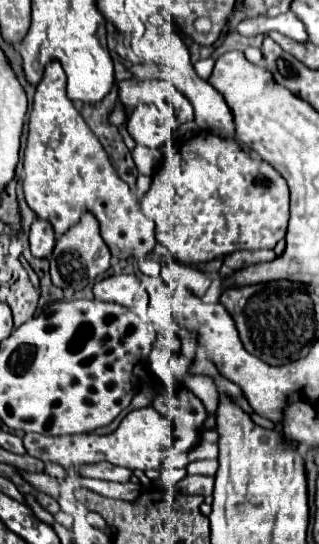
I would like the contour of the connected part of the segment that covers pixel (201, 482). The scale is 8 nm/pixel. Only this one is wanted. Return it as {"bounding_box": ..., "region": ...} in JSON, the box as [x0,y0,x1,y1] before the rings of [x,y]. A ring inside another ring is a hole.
{"bounding_box":[178,476,214,496],"region":[[[186,476],[184,480],[178,482],[178,490],[186,494],[200,494],[200,496],[210,496],[214,488],[214,478],[212,476]]]}

